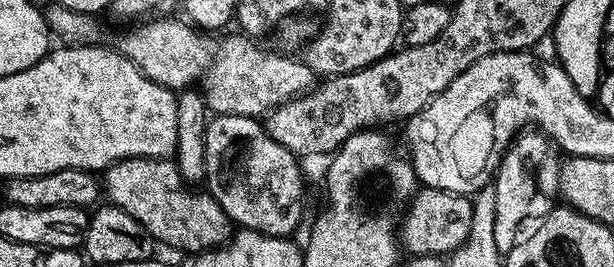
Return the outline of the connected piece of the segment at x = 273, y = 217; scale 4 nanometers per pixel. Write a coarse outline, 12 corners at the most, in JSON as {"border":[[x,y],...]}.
{"border":[[214,116],[205,191],[239,229],[293,237],[302,168],[263,121]]}

